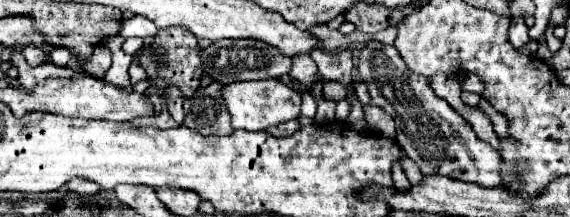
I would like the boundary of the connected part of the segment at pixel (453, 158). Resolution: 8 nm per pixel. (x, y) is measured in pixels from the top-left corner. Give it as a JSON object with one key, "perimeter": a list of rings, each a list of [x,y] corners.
{"perimeter":[[[368,41],[358,57],[358,75],[368,85],[372,105],[382,107],[386,113],[390,113],[394,117],[396,141],[406,151],[406,155],[410,155],[410,159],[414,159],[418,163],[422,175],[446,175],[446,177],[454,177],[454,179],[466,179],[472,183],[480,183],[482,187],[500,187],[504,183],[504,177],[502,177],[504,161],[498,155],[498,151],[494,151],[488,143],[484,143],[476,137],[472,127],[444,99],[440,99],[434,93],[432,85],[428,83],[428,79],[424,75],[412,73],[406,67],[406,63],[402,61],[402,57],[394,45],[384,45],[380,41]]]}

